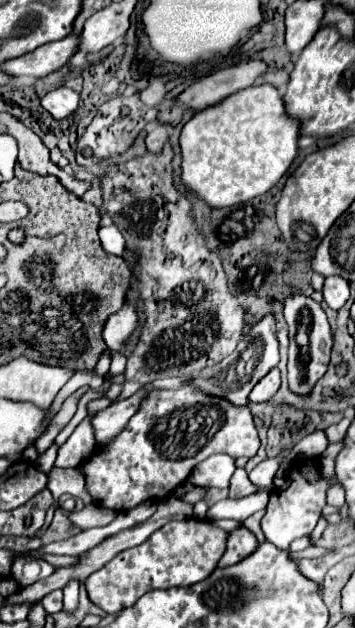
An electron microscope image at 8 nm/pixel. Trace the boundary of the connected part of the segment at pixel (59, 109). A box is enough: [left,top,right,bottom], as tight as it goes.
[41,88,79,120]

